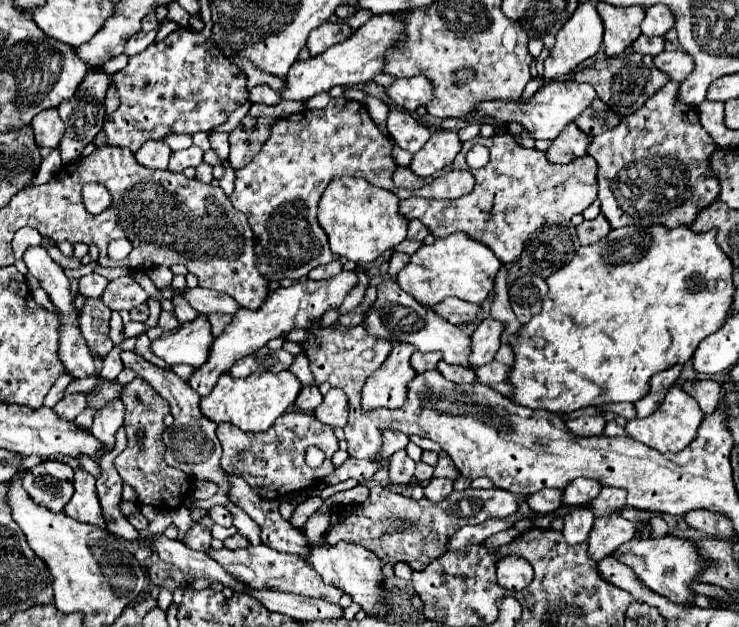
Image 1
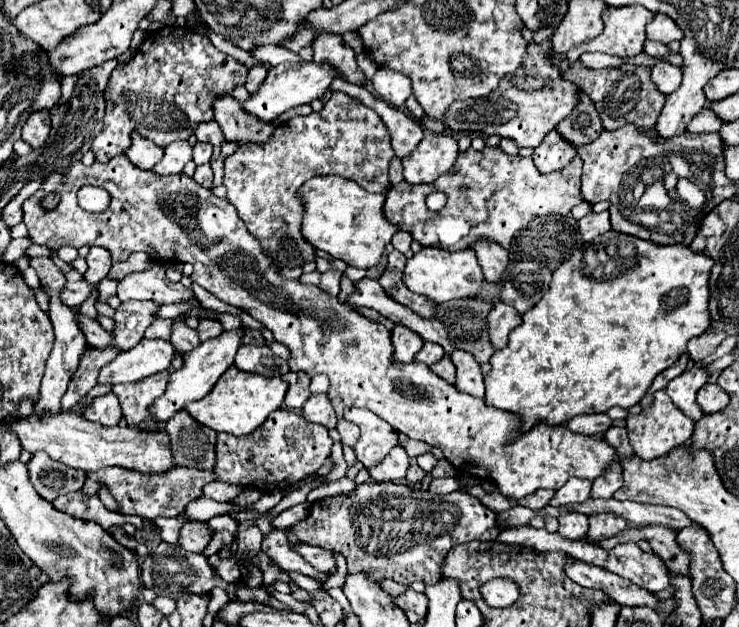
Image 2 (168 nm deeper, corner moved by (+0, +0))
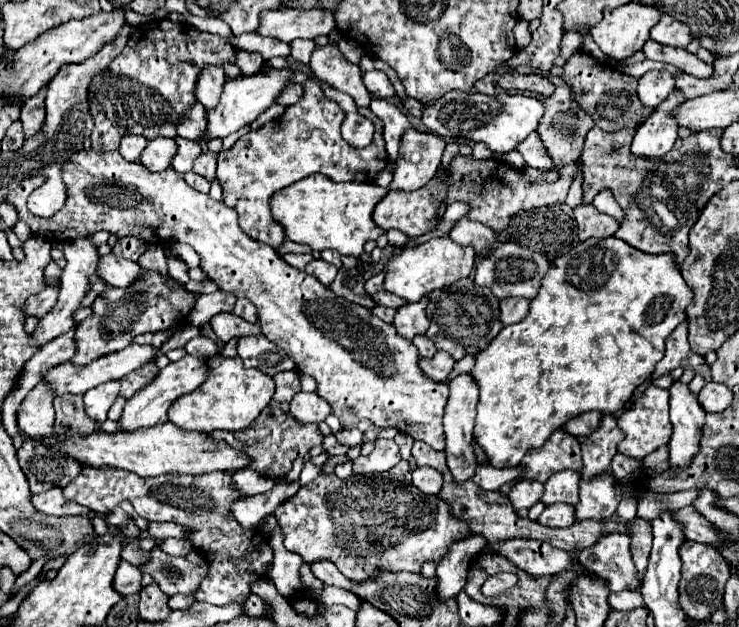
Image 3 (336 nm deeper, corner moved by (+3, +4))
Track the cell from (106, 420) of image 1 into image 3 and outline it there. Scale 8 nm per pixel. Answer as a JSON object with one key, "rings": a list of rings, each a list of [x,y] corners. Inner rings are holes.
{"rings":[[[108,381],[108,383],[102,383],[94,389],[90,389],[86,395],[84,395],[84,405],[86,405],[86,413],[88,417],[96,419],[98,423],[104,423],[108,417],[108,409],[112,407],[112,403],[116,401],[118,397],[118,391],[120,391],[120,383],[118,381]]]}

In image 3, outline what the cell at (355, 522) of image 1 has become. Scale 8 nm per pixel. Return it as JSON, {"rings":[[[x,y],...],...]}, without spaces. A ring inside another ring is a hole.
{"rings":[[[334,473],[320,475],[312,483],[300,487],[298,495],[294,495],[290,503],[278,507],[274,515],[284,533],[284,547],[290,553],[300,555],[308,565],[322,559],[332,561],[348,579],[354,581],[372,579],[378,569],[418,573],[422,563],[440,563],[454,541],[470,535],[466,523],[450,517],[450,507],[446,507],[446,503],[442,503],[436,495],[424,495],[414,485],[406,485],[396,479],[390,481],[380,475],[354,473],[348,479],[338,479]]]}

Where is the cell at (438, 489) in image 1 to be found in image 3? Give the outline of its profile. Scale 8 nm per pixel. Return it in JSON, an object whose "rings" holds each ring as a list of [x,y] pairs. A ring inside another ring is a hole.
{"rings":[[[416,467],[412,471],[412,484],[426,495],[436,495],[442,489],[442,475],[431,467]]]}

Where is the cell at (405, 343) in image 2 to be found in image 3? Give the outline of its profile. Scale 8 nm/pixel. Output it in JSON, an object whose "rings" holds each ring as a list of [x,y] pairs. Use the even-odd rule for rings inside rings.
{"rings":[[[422,297],[416,303],[406,303],[398,309],[394,317],[394,327],[398,335],[404,339],[412,339],[414,335],[422,335],[428,329],[428,317],[426,317],[426,305],[428,297]]]}

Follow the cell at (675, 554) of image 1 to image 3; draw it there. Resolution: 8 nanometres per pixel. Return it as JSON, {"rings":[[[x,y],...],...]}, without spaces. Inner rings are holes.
{"rings":[[[606,533],[592,547],[578,551],[582,567],[606,579],[610,591],[618,593],[630,587],[640,587],[634,575],[630,557],[630,537],[626,533]]]}

